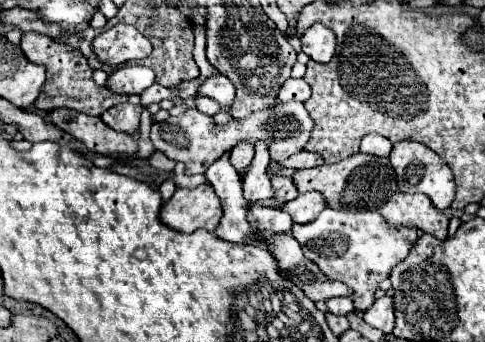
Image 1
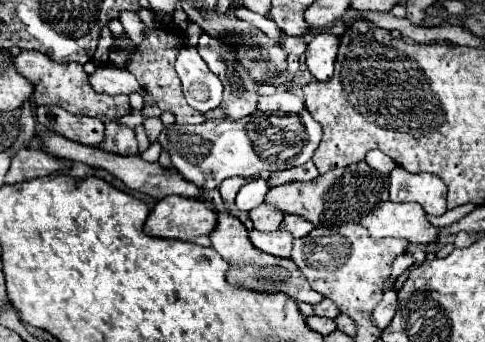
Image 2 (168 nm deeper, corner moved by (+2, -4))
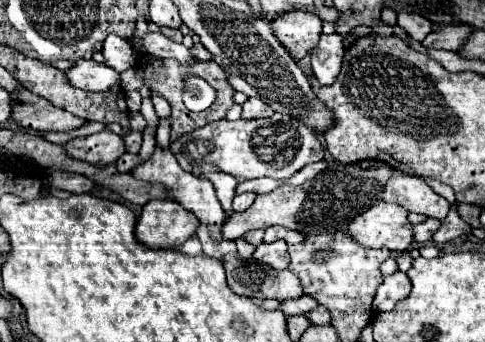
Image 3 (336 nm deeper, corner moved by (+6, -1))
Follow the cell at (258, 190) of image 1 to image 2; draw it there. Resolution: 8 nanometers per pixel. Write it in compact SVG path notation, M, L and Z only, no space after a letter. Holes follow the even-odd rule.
M259 180L259 182L249 182L249 184L245 184L245 186L237 192L235 206L237 206L239 210L249 212L249 210L257 208L257 206L265 200L267 190L269 190L269 186L267 186L265 182L261 182L261 180Z

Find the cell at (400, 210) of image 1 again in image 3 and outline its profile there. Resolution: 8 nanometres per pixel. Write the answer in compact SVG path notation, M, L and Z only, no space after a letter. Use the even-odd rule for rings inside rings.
M379 201L349 223L347 235L363 247L407 251L413 243L411 229L413 225L407 221L407 211L403 207Z

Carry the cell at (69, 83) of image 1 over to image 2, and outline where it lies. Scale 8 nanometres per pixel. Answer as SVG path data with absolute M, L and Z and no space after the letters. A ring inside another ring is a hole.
M23 50L17 58L15 58L15 66L17 70L35 84L35 92L33 92L33 100L37 106L45 106L45 104L53 104L53 106L61 106L71 114L81 114L81 116L97 116L101 120L107 118L115 120L125 116L131 106L129 106L129 98L125 95L110 96L107 94L97 94L93 90L93 86L89 84L89 76L83 70L83 66L79 62L67 62L67 64L59 64L53 62L47 54L39 52L39 50Z

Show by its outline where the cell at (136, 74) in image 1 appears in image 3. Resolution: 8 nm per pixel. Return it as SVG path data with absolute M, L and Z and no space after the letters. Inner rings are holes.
M93 59L73 61L65 75L73 87L85 91L107 91L119 85L119 73L107 65L95 63Z

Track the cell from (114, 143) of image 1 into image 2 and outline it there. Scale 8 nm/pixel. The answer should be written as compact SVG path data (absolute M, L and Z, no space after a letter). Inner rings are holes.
M39 106L37 108L37 120L43 124L47 130L59 132L61 136L87 144L87 146L97 146L105 140L105 126L99 118L89 118L89 116L75 116L69 114L67 110L59 106Z

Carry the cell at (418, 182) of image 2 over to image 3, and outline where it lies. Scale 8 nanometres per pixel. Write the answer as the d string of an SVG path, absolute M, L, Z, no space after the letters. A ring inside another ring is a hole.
M395 171L393 177L387 181L383 201L399 203L411 213L423 213L433 219L445 219L451 207L423 179L415 175L405 175L401 171Z

